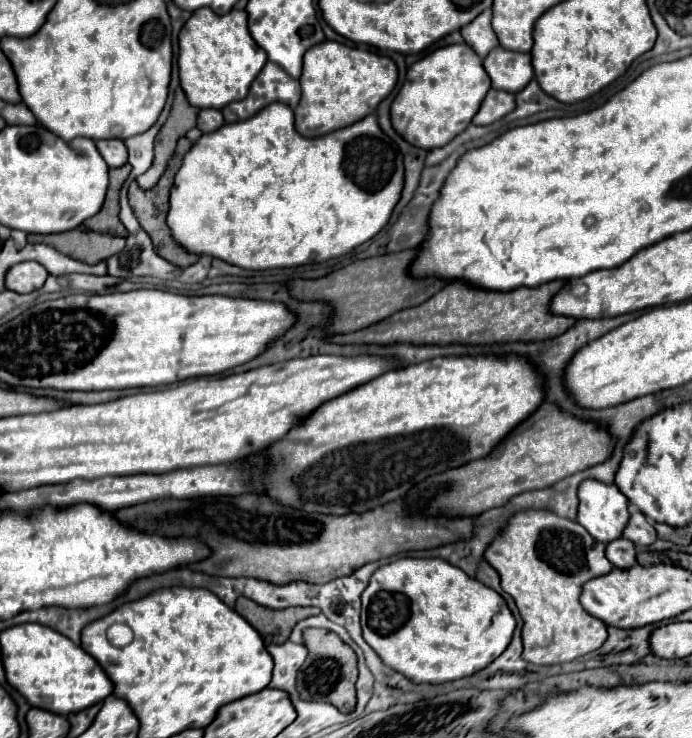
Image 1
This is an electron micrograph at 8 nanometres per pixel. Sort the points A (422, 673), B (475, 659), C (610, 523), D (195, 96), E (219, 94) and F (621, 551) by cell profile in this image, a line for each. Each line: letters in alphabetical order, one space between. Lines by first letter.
A B
C
D E
F

